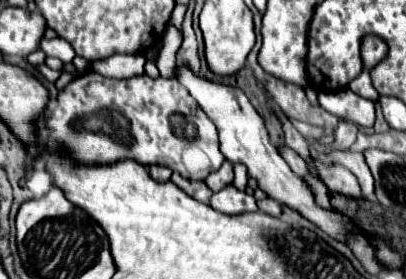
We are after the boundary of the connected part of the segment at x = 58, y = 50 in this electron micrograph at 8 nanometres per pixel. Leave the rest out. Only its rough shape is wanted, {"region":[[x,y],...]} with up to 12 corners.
{"region":[[62,38],[42,40],[46,56],[56,56],[64,64],[76,56]]}

